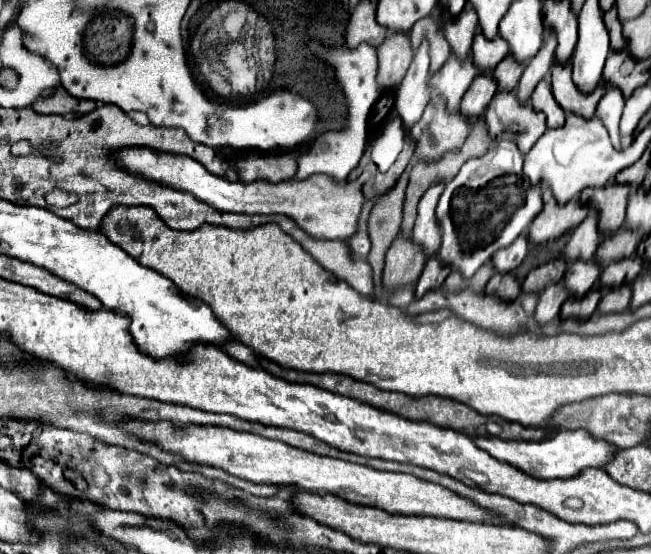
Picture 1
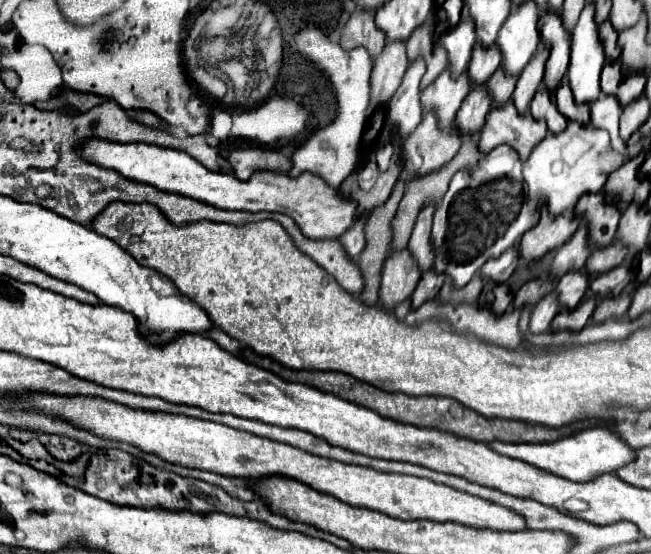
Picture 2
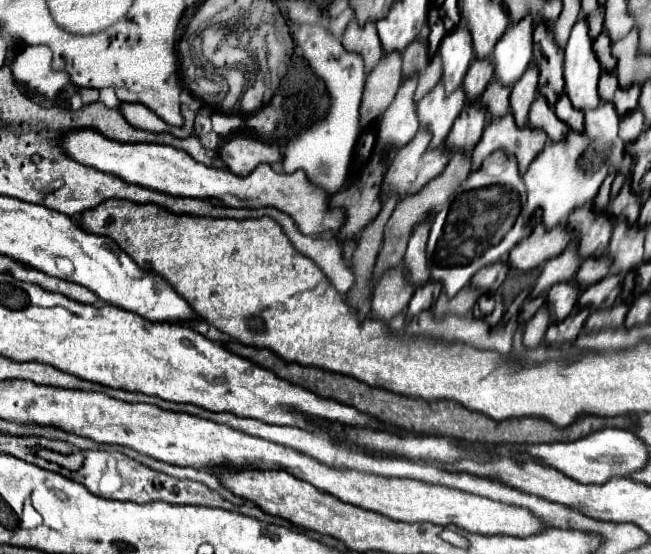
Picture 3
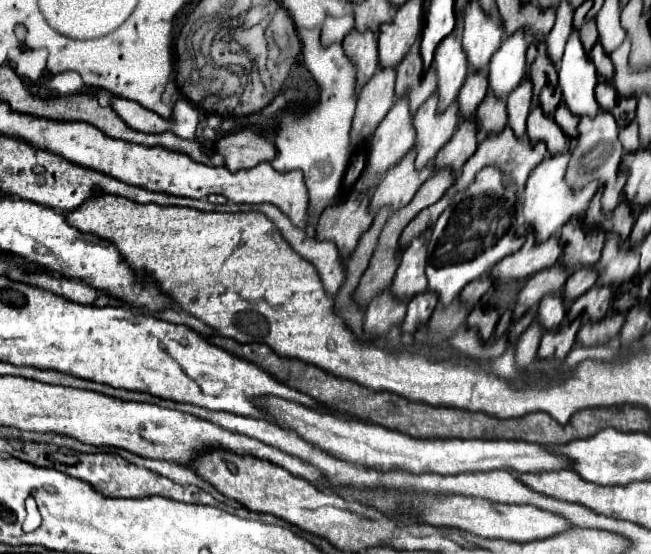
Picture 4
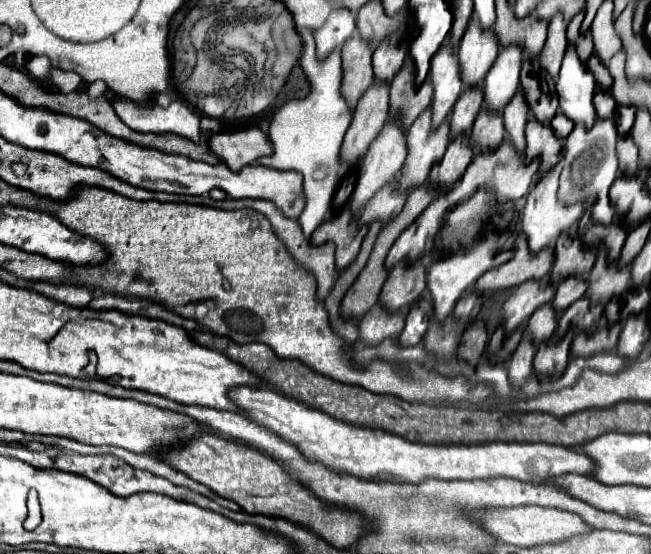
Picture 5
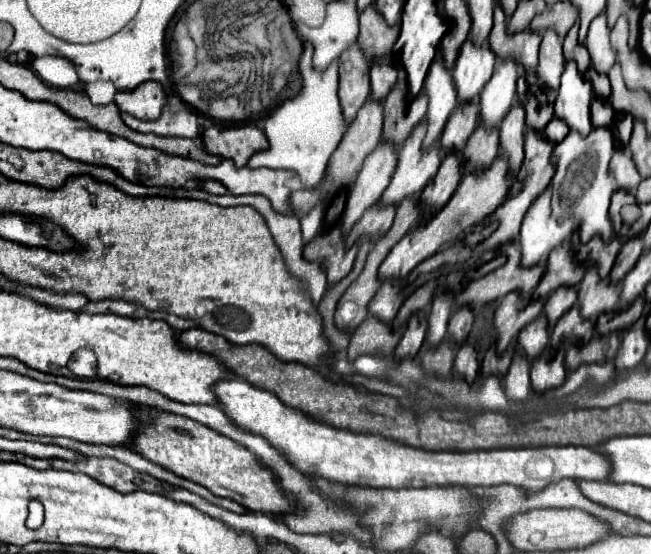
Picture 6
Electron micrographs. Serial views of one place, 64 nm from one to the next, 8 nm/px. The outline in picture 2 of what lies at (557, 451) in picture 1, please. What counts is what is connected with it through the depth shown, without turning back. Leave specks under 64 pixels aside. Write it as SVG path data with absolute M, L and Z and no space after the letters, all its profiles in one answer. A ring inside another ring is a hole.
M584 428L578 430L576 434L570 434L566 438L554 440L554 442L544 442L544 444L506 444L506 442L492 442L490 444L494 448L494 452L508 456L508 458L516 458L522 460L526 464L532 464L544 472L574 480L574 482L586 482L592 480L600 474L606 472L616 472L620 466L628 464L634 460L634 450L624 444L616 434L612 434L606 428Z

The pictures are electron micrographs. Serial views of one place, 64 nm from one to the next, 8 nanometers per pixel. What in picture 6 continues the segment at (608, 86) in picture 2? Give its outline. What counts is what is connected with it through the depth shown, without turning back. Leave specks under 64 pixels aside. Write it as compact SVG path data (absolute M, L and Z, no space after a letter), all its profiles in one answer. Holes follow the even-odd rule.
M594 98L592 102L592 124L594 127L610 127L612 124L614 110L608 100Z

